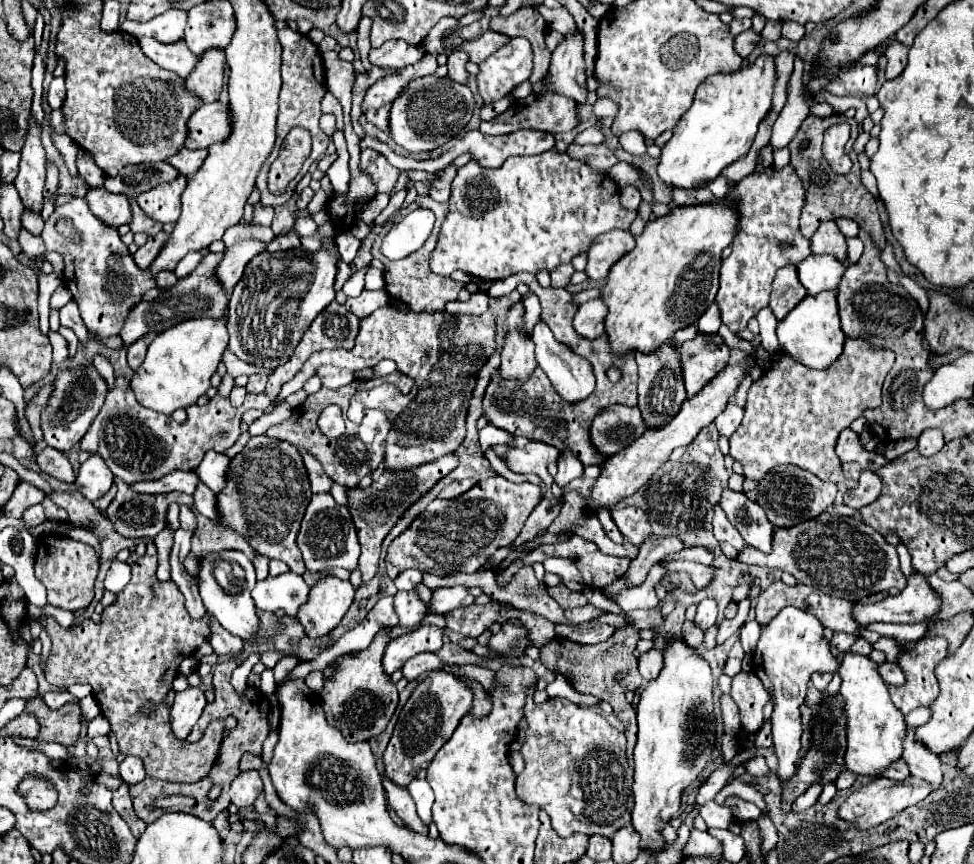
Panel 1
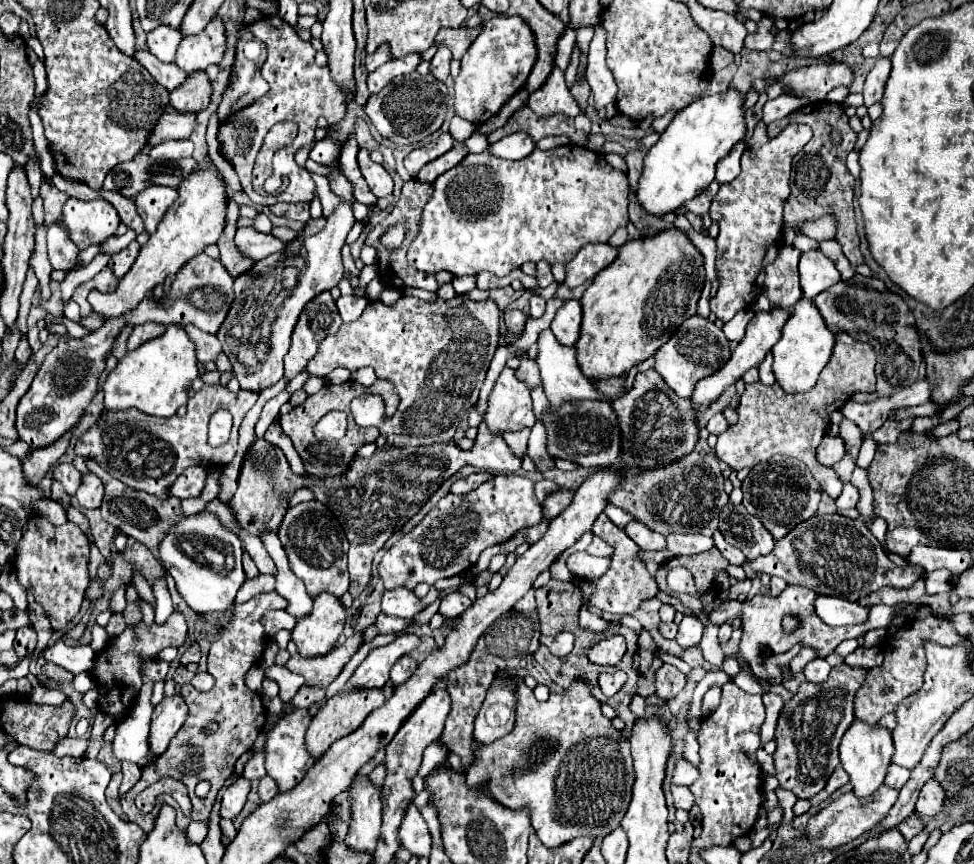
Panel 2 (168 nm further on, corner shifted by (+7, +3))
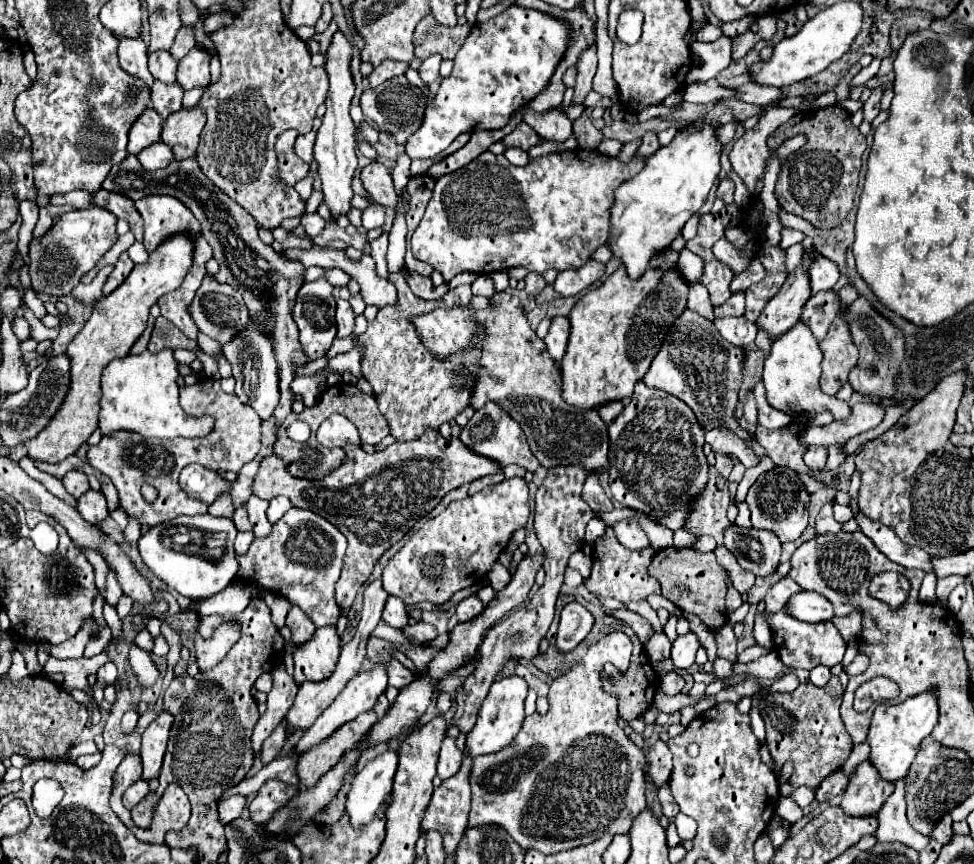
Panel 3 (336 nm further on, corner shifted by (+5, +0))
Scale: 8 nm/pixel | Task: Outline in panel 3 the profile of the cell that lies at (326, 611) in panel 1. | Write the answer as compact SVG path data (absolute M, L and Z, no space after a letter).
M321 627L315 631L313 639L299 645L293 651L295 685L303 685L305 681L325 681L333 675L337 659L339 659L339 635L335 627Z

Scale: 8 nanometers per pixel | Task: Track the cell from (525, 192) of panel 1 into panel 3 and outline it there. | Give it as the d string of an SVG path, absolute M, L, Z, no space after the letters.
M573 149L529 159L525 167L513 167L503 155L485 151L473 163L437 179L427 211L411 237L411 251L419 261L427 261L437 269L447 283L463 271L489 275L525 265L531 265L525 269L535 273L547 269L579 269L609 239L609 209L615 187L637 175L645 161L645 157L633 157L629 163L623 163L599 151Z

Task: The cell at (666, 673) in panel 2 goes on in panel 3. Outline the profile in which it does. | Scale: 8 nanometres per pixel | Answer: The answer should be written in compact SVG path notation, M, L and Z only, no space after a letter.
M669 671L669 673L661 679L661 691L663 691L665 695L677 695L677 693L681 693L683 685L685 685L685 679L681 679L681 677L679 677L677 673L673 673L673 671Z

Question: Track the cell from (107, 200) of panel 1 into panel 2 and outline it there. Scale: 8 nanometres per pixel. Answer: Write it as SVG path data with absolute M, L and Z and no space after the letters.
M69 198L63 206L63 220L71 232L71 240L79 250L91 244L101 244L115 234L119 214L107 200L75 200Z

